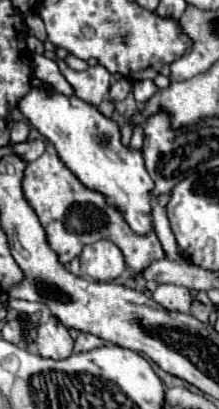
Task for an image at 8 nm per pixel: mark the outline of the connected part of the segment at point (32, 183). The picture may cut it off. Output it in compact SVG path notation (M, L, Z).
M52 144L46 146L44 154L38 160L26 164L22 190L24 190L28 204L36 212L42 228L46 230L46 242L56 252L60 264L68 264L72 258L80 256L86 244L98 242L102 238L114 242L122 250L132 278L136 278L136 274L142 272L152 260L164 258L164 250L162 250L158 236L154 232L150 232L148 236L134 234L130 226L122 220L122 214L114 210L104 200L104 196L84 188L78 182L78 178L62 164Z

